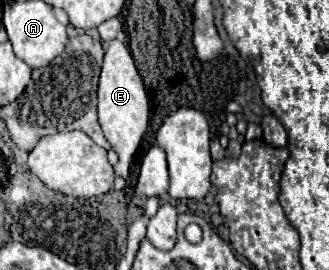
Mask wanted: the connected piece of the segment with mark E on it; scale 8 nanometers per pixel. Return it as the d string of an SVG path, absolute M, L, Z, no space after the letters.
M121 40L107 42L105 60L99 76L99 124L105 132L105 138L111 142L119 154L119 164L115 166L115 176L126 179L130 167L140 148L141 138L149 126L149 98L143 86L143 80L135 68L129 46Z

